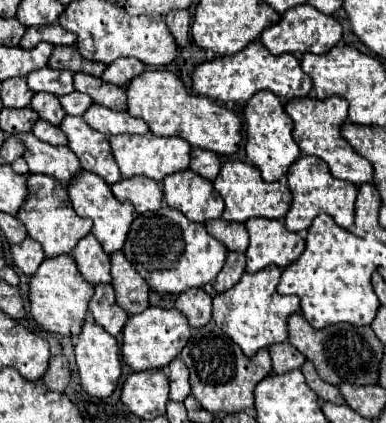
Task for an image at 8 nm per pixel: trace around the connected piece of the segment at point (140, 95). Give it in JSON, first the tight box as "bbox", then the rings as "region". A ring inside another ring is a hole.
{"bbox":[125,71,241,155],"region":[[[145,71],[127,83],[125,93],[127,113],[143,119],[153,135],[175,135],[185,139],[191,147],[209,149],[217,155],[231,155],[241,143],[241,119],[233,111],[209,101],[207,97],[187,93],[179,77],[169,71]]]}

